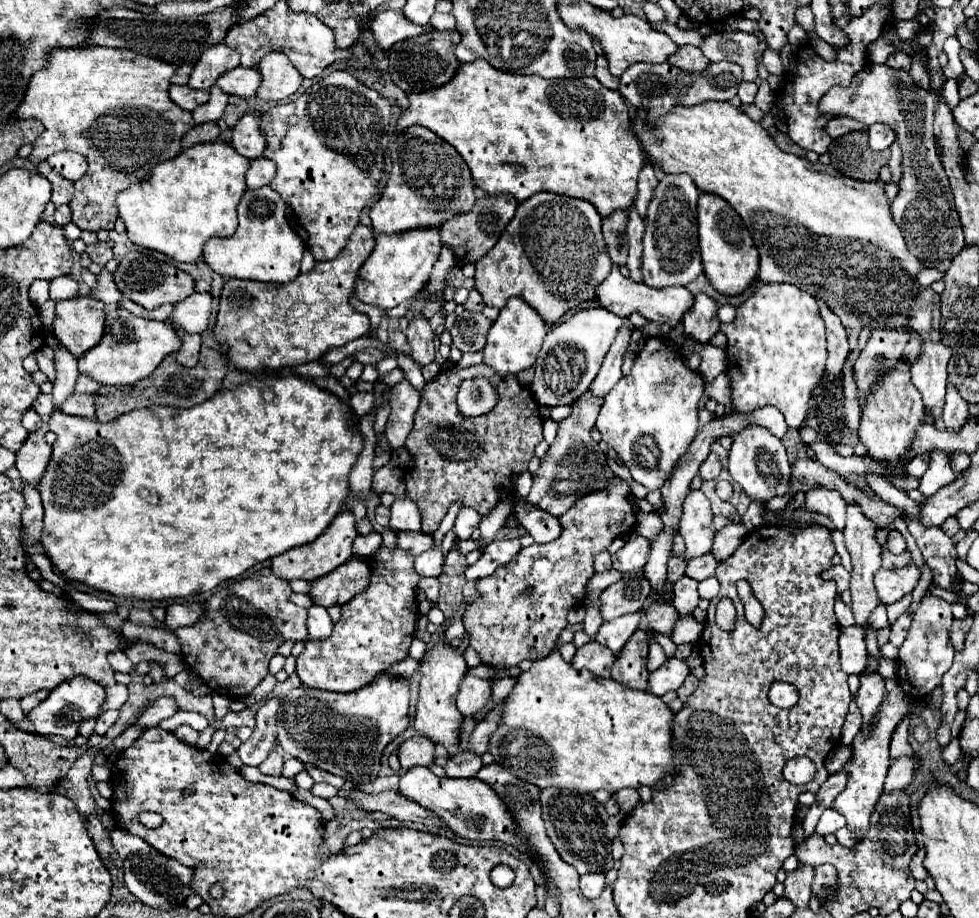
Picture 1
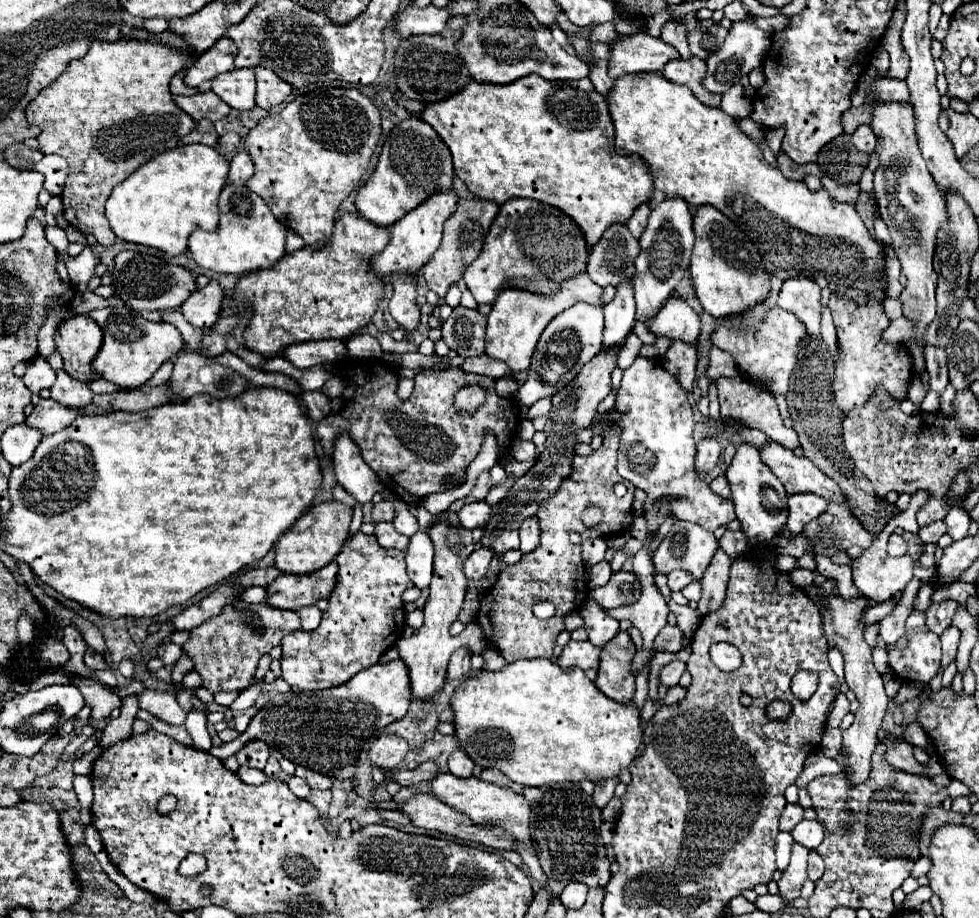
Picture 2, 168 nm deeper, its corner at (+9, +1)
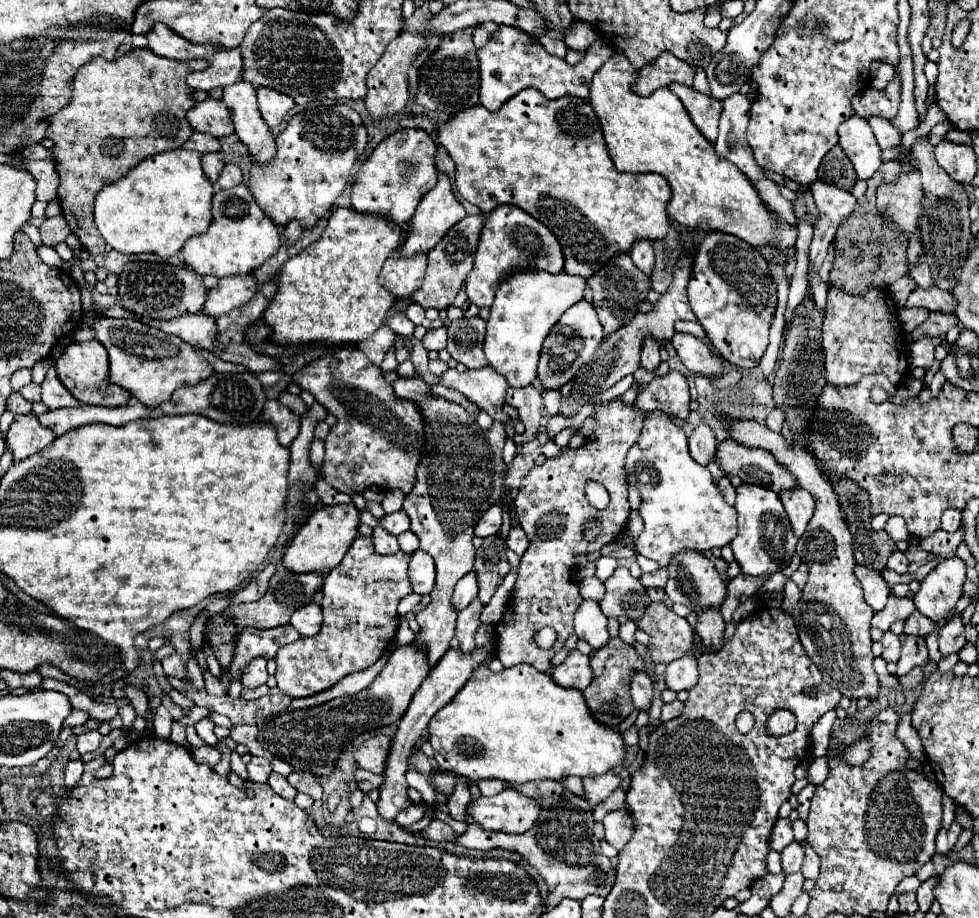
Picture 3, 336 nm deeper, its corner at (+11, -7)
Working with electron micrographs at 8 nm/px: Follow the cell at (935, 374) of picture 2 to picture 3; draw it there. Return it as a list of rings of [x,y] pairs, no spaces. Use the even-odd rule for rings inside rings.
[[[920,337],[920,339],[912,341],[908,351],[910,351],[910,357],[908,357],[910,367],[926,367],[926,369],[932,367],[932,363],[934,363],[934,345],[932,345],[930,337]]]

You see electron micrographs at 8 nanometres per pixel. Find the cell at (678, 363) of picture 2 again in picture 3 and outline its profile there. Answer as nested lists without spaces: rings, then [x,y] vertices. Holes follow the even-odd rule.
[[[670,371],[662,377],[654,377],[638,395],[636,405],[642,411],[662,411],[670,417],[686,419],[690,409],[690,393],[686,377],[678,371]]]

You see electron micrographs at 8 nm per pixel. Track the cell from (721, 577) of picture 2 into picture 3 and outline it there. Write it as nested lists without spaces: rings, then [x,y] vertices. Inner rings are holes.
[[[710,609],[704,615],[698,615],[698,623],[696,623],[696,633],[702,639],[702,647],[708,653],[716,653],[722,649],[724,645],[724,619],[720,615],[720,611]]]

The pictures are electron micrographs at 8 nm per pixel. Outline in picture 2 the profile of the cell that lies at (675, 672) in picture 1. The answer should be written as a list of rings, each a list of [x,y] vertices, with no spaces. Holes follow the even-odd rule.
[[[678,659],[672,661],[672,663],[668,663],[668,665],[664,665],[660,669],[660,685],[666,685],[666,687],[678,685],[684,669],[686,669],[686,665],[682,661],[678,661]]]

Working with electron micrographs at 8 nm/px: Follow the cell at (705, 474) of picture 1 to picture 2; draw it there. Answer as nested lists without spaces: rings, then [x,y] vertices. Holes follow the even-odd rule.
[[[712,437],[712,439],[704,439],[696,449],[698,449],[698,453],[696,453],[696,473],[710,473],[716,467],[718,457],[722,453],[720,443]]]

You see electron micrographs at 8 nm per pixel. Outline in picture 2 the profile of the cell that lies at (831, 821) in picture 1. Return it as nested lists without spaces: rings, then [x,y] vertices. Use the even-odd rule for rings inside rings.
[[[802,819],[794,829],[792,829],[792,837],[794,841],[802,843],[804,847],[808,849],[814,849],[822,843],[824,839],[824,827],[818,825],[818,821],[808,821],[808,819]]]

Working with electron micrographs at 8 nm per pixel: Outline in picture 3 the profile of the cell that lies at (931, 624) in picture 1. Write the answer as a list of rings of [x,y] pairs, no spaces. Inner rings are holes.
[[[906,637],[902,643],[902,657],[896,663],[898,665],[896,675],[902,677],[916,665],[926,667],[926,663],[928,663],[928,649],[926,649],[924,639],[922,637]]]

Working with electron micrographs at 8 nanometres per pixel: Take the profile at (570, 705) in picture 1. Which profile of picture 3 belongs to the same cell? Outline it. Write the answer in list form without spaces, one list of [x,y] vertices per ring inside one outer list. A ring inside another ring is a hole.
[[[483,663],[454,695],[454,699],[432,717],[428,729],[428,741],[432,743],[434,759],[440,771],[452,771],[476,783],[482,779],[528,783],[536,779],[560,781],[568,775],[594,777],[616,769],[626,751],[620,733],[592,721],[582,691],[564,689],[556,685],[548,673],[540,673],[530,665],[516,665],[494,673],[488,669],[487,663]]]

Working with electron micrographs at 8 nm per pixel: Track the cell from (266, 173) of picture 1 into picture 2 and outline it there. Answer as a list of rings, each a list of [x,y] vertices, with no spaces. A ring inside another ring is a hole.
[[[238,151],[234,155],[234,159],[230,161],[228,181],[232,185],[246,185],[252,175],[254,175],[254,163],[252,163],[252,159],[248,157],[246,151]]]

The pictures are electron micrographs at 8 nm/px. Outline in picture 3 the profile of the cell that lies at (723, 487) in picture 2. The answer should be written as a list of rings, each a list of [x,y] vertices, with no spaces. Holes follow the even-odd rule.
[[[722,477],[722,479],[718,481],[718,487],[720,487],[720,493],[722,493],[724,501],[726,501],[728,505],[734,505],[734,497],[736,497],[736,489],[734,489],[734,485],[730,483],[730,479],[728,479],[728,477]]]

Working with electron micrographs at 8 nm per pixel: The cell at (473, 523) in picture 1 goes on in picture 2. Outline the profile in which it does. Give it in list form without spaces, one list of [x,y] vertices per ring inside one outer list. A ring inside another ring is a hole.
[[[476,501],[470,505],[464,505],[458,513],[460,525],[464,529],[476,529],[476,527],[484,527],[490,519],[490,505],[484,501]]]

